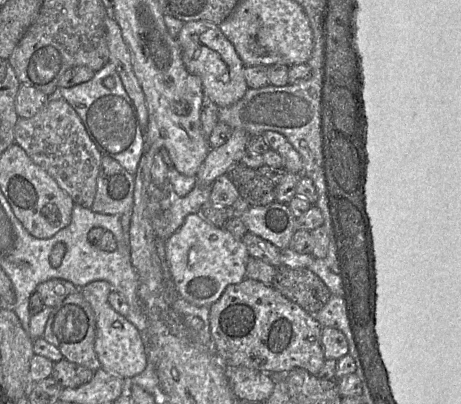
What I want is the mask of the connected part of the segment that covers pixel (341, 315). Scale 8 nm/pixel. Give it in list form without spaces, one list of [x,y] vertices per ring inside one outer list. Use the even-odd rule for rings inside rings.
[[[330,295],[327,303],[316,313],[311,314],[322,327],[331,327],[341,331],[348,344],[348,355],[352,357],[355,363],[357,377],[359,380],[365,380],[362,374],[361,364],[357,357],[351,331],[346,320],[345,303],[341,296]]]

